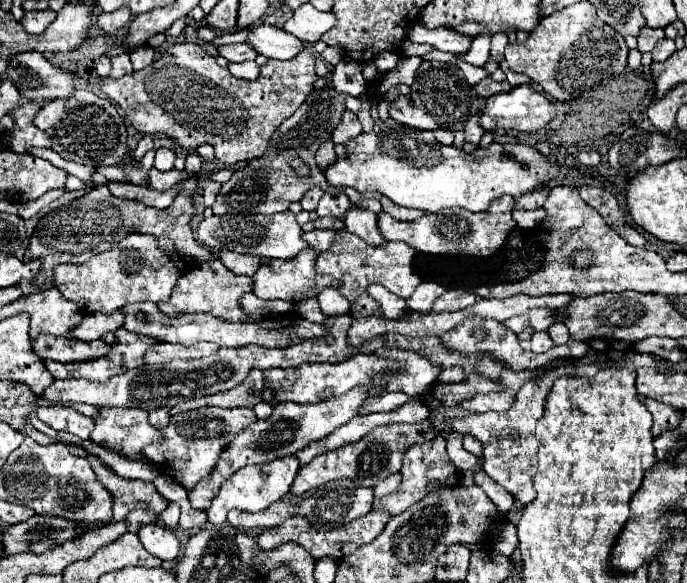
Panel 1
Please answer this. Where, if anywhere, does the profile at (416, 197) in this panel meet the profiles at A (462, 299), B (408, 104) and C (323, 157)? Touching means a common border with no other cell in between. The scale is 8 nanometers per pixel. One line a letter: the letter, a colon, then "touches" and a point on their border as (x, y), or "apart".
A: apart
B: touches (408, 125)
C: touches (330, 165)

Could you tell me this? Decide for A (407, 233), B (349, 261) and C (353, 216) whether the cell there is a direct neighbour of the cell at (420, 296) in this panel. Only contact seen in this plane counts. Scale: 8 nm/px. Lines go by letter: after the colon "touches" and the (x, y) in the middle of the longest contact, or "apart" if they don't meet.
A: apart
B: touches (413, 291)
C: apart

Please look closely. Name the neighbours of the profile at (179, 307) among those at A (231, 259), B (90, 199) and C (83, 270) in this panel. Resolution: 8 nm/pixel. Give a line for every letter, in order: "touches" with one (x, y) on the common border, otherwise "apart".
A: touches (231, 270)
B: touches (208, 261)
C: touches (171, 291)

